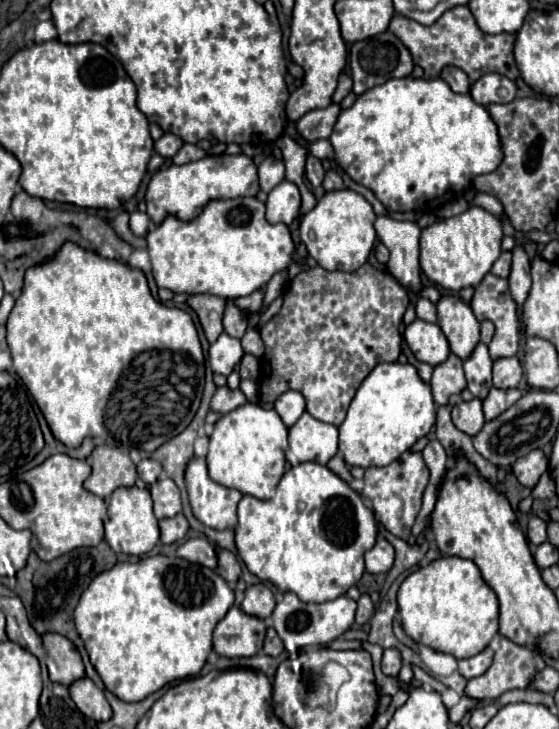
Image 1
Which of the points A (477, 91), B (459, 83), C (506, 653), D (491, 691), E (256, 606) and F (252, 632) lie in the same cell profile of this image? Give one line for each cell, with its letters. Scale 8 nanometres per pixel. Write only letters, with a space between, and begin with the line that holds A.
A
B
C D
E
F

